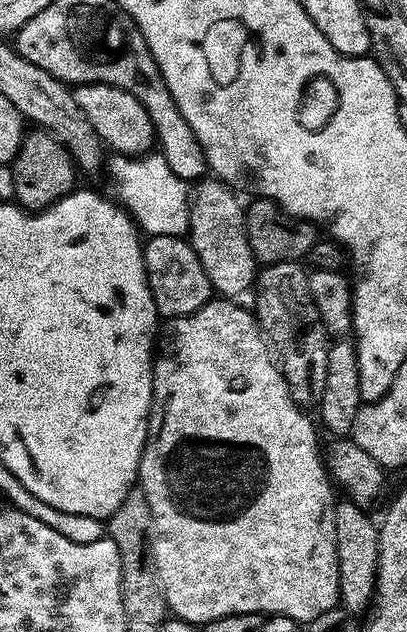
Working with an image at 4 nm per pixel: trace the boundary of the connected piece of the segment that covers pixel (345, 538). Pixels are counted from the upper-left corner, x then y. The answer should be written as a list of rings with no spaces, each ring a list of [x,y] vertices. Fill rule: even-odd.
[[[341,499],[335,504],[335,547],[339,563],[339,601],[354,615],[361,615],[374,604],[377,592],[377,568],[379,567],[378,522],[368,517],[366,510],[351,499]]]

